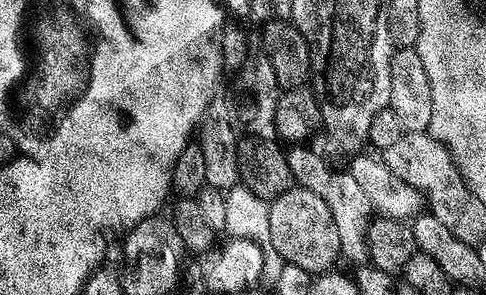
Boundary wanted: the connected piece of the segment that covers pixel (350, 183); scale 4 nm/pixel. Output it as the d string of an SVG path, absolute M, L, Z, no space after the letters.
M294 146L286 152L288 158L288 170L292 170L292 178L297 187L304 190L312 190L312 194L318 195L332 210L332 219L336 221L336 231L340 233L340 246L342 256L350 259L354 266L362 266L367 263L369 246L367 236L372 221L372 209L364 190L356 186L356 178L352 178L349 170L337 170L329 160L314 154L309 146Z

